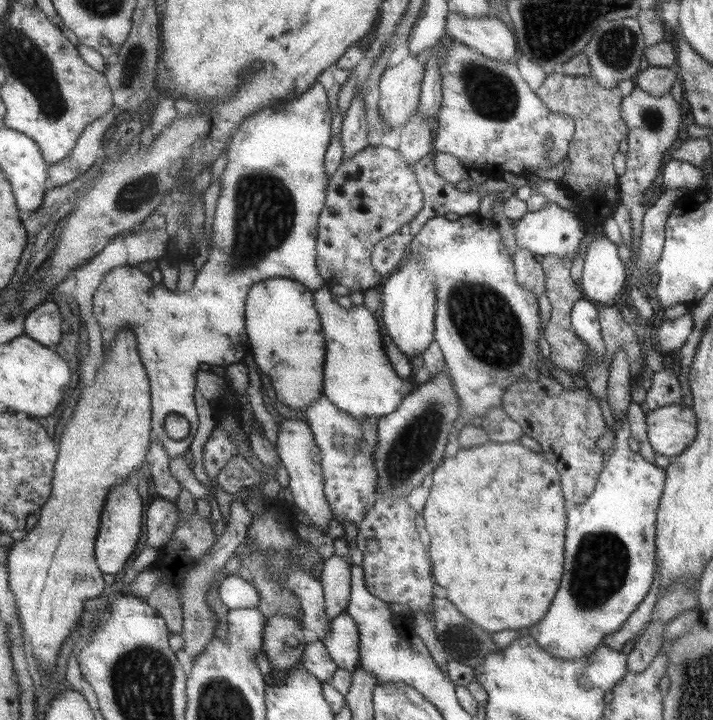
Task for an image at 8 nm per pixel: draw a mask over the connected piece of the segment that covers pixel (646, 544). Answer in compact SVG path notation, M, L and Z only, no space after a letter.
M629 418L619 422L615 430L615 440L615 452L611 454L591 500L569 512L565 578L551 610L541 620L541 624L533 628L533 636L539 640L539 644L543 644L547 652L553 652L557 658L563 660L581 660L595 652L599 646L603 646L605 636L617 632L627 622L627 618L635 612L637 604L643 600L653 582L653 564L657 560L653 558L653 554L657 552L657 546L653 546L653 540L657 540L655 512L657 504L661 504L659 496L663 496L661 490L663 480L667 480L667 470L645 462L643 456L633 450L633 428Z

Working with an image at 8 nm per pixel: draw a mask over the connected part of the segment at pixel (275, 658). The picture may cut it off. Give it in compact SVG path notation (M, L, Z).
M295 616L269 618L265 632L265 652L277 670L289 670L299 664L307 652L307 632Z

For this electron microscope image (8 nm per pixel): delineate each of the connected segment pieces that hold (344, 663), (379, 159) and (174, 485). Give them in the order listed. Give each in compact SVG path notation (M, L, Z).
M345 612L333 620L333 634L325 640L331 656L339 664L339 668L345 668L349 672L359 670L361 666L361 642L359 642L359 628L355 618Z
M369 146L363 152L359 152L359 156L347 158L331 178L327 208L323 210L319 224L319 272L323 274L327 284L341 284L347 286L347 290L351 292L367 292L379 288L377 284L383 280L383 276L373 266L375 246L383 238L391 238L405 224L413 222L417 214L423 210L423 206L425 194L417 182L415 168L405 160L405 156L399 150L387 146Z
M153 440L153 446L149 448L149 456L147 462L151 464L151 478L155 488L155 494L159 498L169 498L173 502L177 502L183 494L183 484L171 474L169 466L171 466L171 454L165 448L165 444L161 440Z

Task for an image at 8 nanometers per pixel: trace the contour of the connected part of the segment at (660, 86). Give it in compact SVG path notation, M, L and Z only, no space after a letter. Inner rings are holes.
M673 62L671 66L649 66L645 70L639 70L635 76L635 82L639 88L653 96L669 94L671 84L679 78L679 66Z

